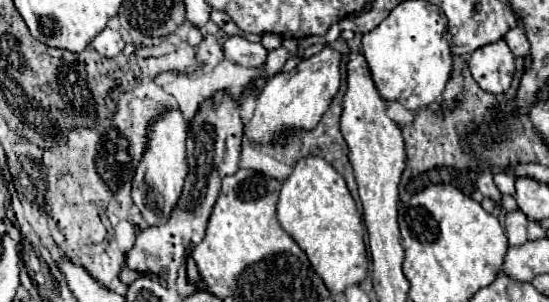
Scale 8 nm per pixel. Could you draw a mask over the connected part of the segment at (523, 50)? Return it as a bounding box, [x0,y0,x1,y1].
[504,28,530,58]

